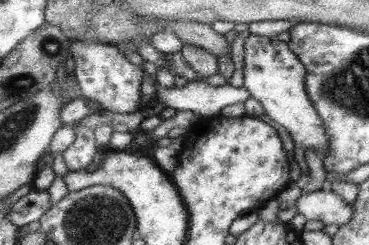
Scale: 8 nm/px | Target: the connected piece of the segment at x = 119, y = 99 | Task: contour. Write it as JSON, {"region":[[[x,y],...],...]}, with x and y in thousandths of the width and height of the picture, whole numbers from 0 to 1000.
{"region":[[[190,167],[187,229],[201,245],[195,294],[220,392],[266,420],[271,449],[341,465],[388,441],[374,437],[382,396],[385,286],[347,253],[347,241],[298,180],[266,171],[222,180],[214,167]]]}

